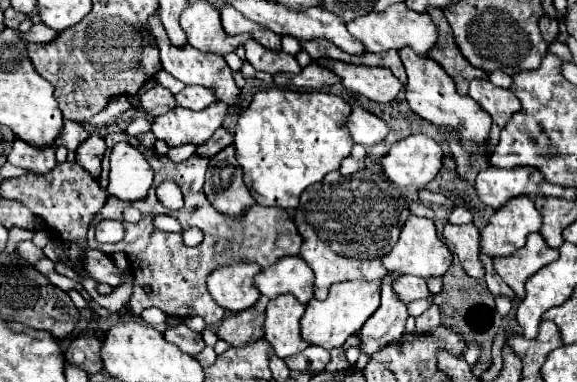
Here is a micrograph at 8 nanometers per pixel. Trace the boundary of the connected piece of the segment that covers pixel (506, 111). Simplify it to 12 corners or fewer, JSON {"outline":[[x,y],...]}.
{"outline":[[473,80],[469,96],[493,118],[489,148],[521,110],[517,96],[489,80]]}

